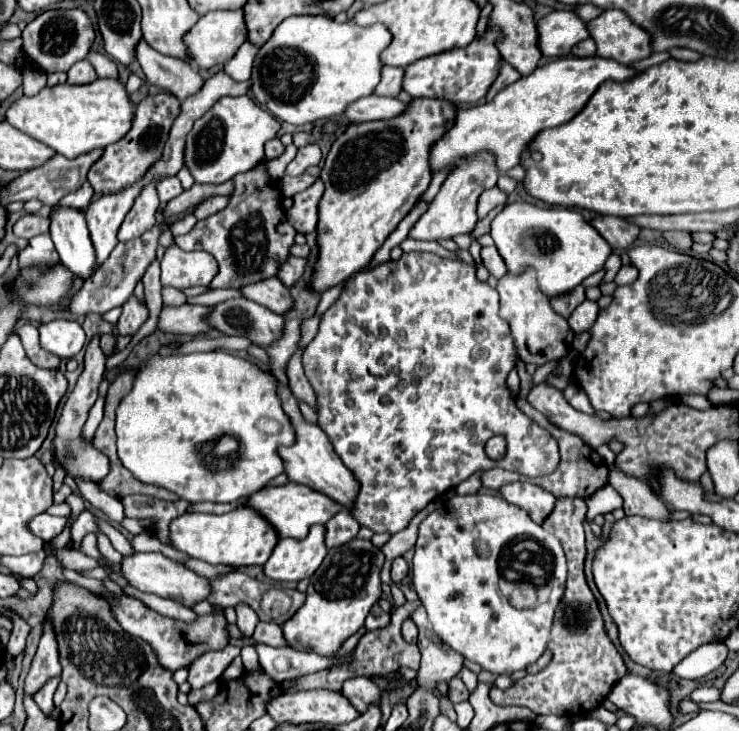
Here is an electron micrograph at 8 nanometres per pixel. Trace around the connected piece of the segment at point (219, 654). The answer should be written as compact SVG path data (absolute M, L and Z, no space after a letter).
M225 646L223 650L209 650L207 654L201 654L191 666L189 666L189 678L187 682L191 688L203 688L205 684L215 682L223 670L231 664L235 656L239 656L239 646Z

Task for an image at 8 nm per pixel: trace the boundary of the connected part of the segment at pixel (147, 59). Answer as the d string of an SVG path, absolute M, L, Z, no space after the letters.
M143 38L135 48L135 58L151 84L165 88L179 100L185 100L203 86L203 78L195 68L191 68L187 62L179 62L177 58L167 58L165 54L151 50Z

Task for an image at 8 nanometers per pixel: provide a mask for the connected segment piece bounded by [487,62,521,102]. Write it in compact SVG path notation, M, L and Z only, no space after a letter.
M503 62L501 64L501 72L499 72L499 76L497 76L497 80L495 80L495 84L489 88L489 94L487 94L487 100L491 102L495 96L497 96L497 92L499 90L503 90L505 86L509 86L509 84L513 84L513 82L517 82L521 78L521 74L513 68L513 66L509 66L507 62Z

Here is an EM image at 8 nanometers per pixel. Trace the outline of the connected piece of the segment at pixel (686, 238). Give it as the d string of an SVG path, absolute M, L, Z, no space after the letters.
M665 232L663 238L665 238L665 242L669 246L673 246L679 252L687 252L691 248L691 244L693 244L691 236L687 232Z

